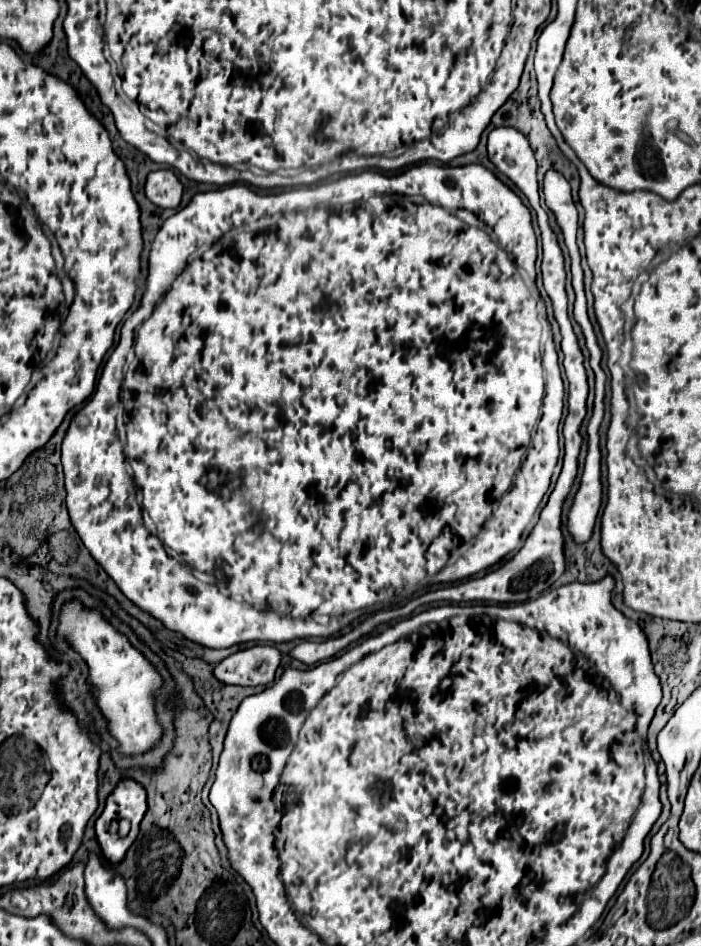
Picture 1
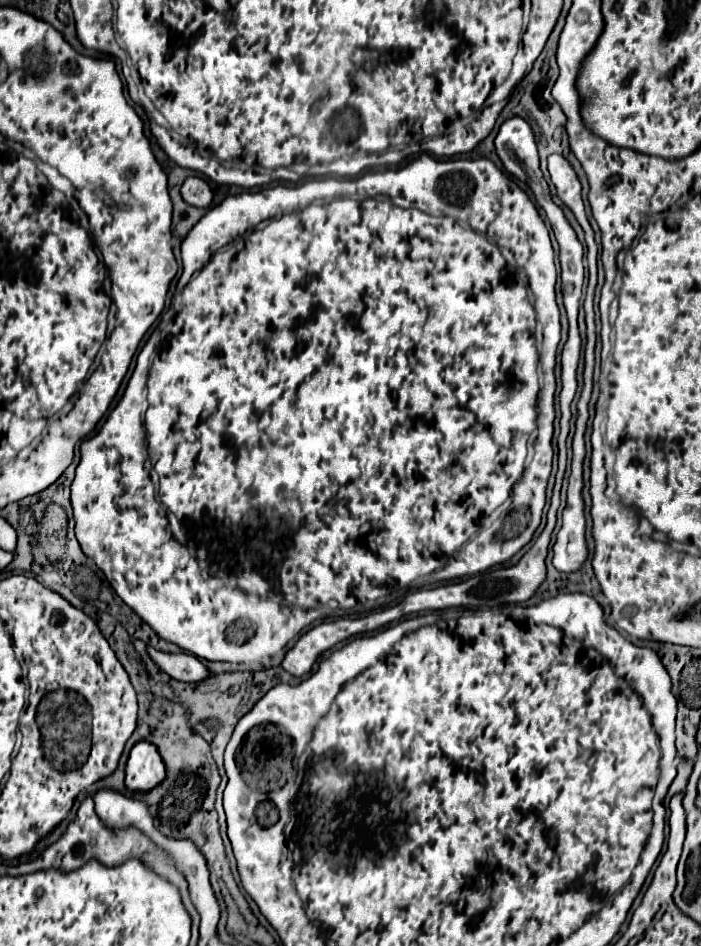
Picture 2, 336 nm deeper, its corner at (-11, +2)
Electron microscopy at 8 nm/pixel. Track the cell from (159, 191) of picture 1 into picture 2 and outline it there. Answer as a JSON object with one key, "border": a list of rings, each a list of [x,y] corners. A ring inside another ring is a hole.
{"border":[[[198,176],[186,178],[180,188],[180,194],[182,194],[184,202],[188,202],[190,206],[196,206],[196,208],[206,208],[212,202],[210,186]]]}

